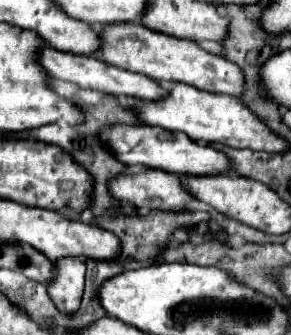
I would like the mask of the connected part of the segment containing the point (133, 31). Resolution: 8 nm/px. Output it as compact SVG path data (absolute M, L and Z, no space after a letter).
M140 22L134 24L116 24L116 26L104 26L100 30L100 36L104 36L104 52L100 58L104 62L110 62L112 66L120 66L128 72L138 72L144 76L150 76L158 82L182 82L190 84L198 90L208 92L220 92L230 96L240 96L244 92L244 72L238 64L210 54L202 50L196 42L190 40L176 40L174 36L164 36L160 32L154 32L146 28Z

